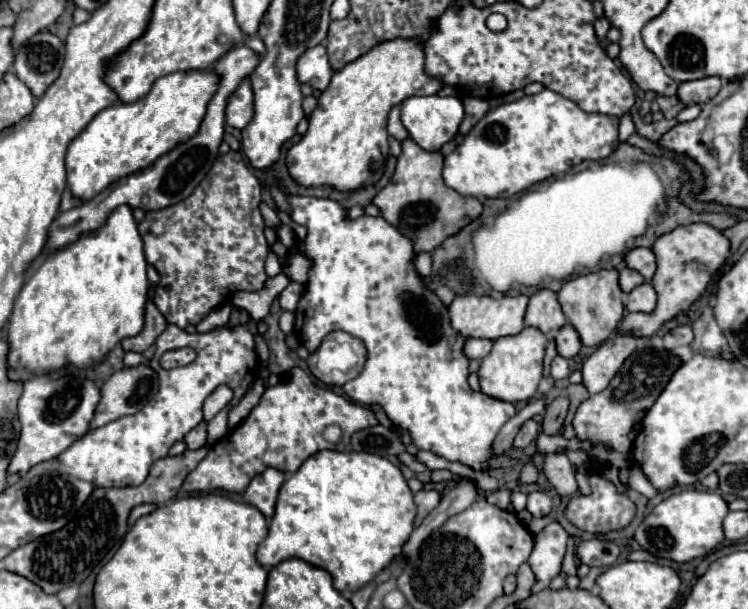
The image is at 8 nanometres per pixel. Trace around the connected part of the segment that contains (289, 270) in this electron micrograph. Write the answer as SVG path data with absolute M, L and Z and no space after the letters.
M299 252L291 254L285 264L283 264L283 274L299 284L307 284L307 270L309 270L311 262L307 262L307 258L303 258Z

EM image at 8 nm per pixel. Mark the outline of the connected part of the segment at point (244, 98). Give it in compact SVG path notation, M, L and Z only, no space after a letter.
M243 78L237 90L229 96L225 108L225 122L231 128L243 130L253 118L253 90L249 78Z

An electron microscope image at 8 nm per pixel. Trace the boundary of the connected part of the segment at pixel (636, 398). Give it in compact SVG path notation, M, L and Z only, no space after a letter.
M645 348L645 350L633 352L623 362L619 376L613 378L613 382L607 386L607 390L591 396L589 400L585 400L579 406L579 410L573 418L577 438L581 438L581 440L589 438L593 444L605 442L617 452L629 452L631 450L629 432L641 424L645 412L653 406L653 402L665 390L671 376L675 374L675 370L681 364L683 364L683 360L673 352L659 352L655 348Z

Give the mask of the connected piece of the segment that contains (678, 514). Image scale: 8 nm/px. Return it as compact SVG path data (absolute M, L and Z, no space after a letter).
M683 490L661 500L649 516L635 530L635 540L647 552L657 558L669 558L673 562L689 562L693 558L707 556L725 540L721 522L727 516L729 506L723 496L707 490Z

